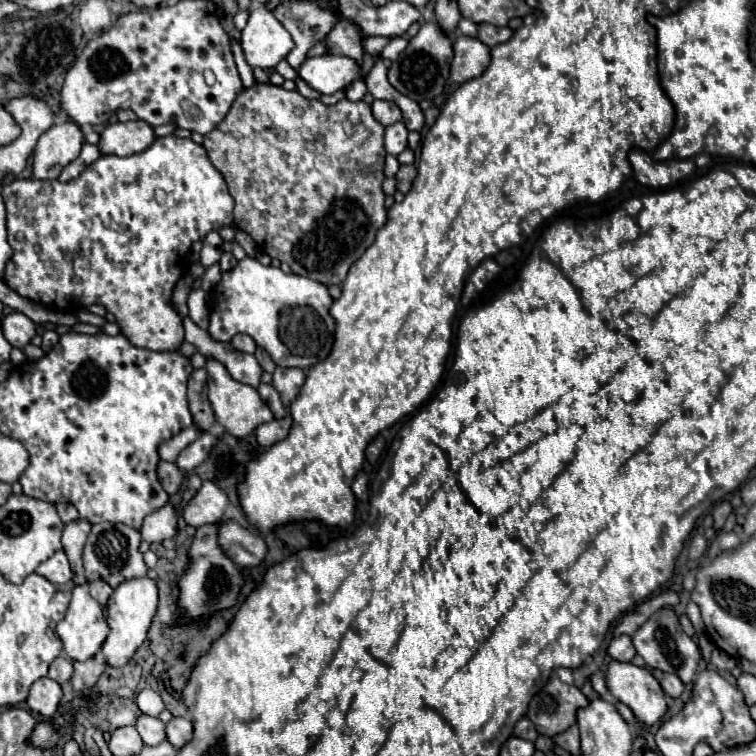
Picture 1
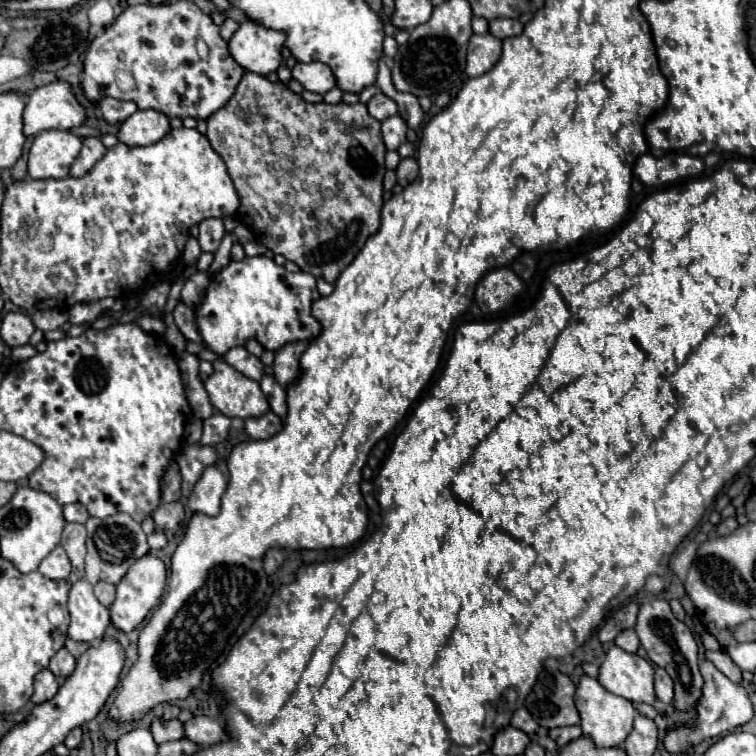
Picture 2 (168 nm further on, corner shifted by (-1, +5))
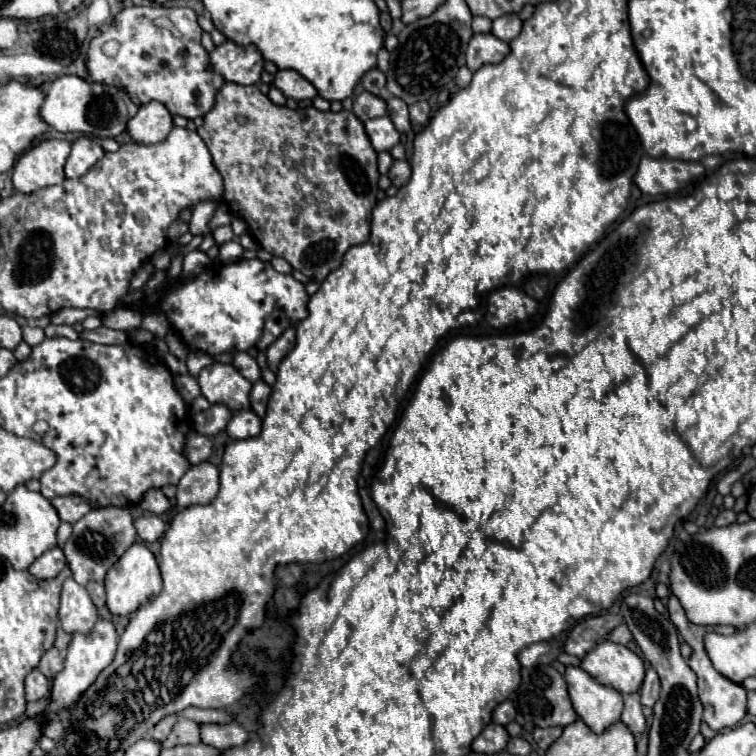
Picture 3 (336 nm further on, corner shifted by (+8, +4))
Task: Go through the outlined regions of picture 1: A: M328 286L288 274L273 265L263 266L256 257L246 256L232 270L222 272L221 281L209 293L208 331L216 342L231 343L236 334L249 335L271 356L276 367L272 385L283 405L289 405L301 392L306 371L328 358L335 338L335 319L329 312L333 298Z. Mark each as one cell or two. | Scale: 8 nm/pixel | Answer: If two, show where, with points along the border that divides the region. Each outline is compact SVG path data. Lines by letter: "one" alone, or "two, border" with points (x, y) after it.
A: two, border (276, 366), (302, 368), (305, 371)

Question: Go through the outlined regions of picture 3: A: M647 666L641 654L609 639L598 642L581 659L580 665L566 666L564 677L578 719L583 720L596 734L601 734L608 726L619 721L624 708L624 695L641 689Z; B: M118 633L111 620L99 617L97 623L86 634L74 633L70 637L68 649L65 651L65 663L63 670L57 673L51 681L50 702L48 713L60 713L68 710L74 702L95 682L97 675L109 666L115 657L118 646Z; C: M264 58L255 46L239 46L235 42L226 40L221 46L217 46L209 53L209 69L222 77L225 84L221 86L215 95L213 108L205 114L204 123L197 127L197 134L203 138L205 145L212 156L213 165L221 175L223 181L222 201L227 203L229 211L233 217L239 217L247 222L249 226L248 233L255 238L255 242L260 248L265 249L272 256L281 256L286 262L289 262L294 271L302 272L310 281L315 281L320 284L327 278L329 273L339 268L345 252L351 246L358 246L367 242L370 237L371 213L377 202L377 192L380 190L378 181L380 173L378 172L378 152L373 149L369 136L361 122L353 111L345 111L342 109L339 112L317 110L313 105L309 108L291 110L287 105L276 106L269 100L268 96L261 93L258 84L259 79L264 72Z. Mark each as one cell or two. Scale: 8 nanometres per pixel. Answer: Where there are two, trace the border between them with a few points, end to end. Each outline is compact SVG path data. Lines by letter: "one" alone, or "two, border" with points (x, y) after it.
A: two, border (579, 667), (588, 671), (602, 683), (614, 687), (623, 695)
B: one
C: two, border (225, 82), (232, 81), (240, 85), (257, 85)

